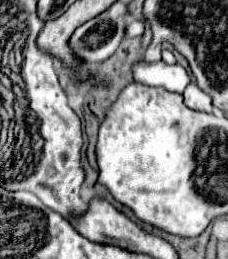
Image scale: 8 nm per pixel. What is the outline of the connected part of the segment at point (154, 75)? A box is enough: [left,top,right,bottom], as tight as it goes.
[131,61,191,93]

